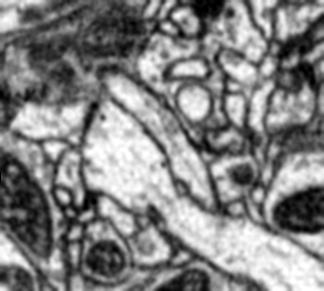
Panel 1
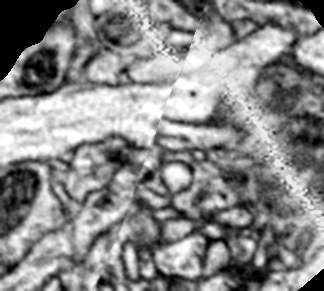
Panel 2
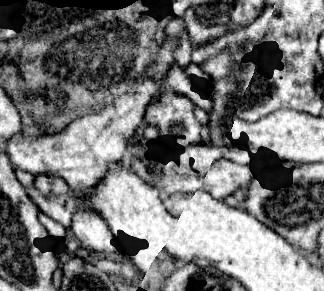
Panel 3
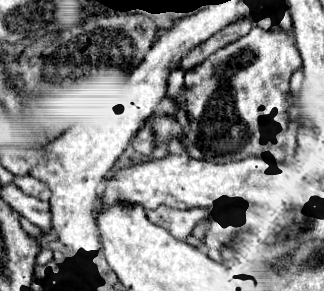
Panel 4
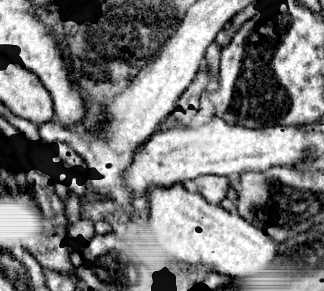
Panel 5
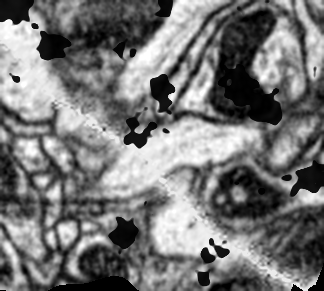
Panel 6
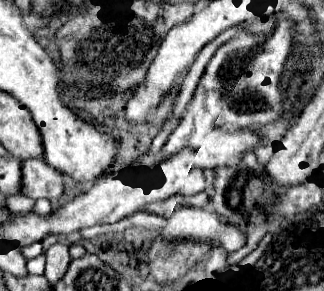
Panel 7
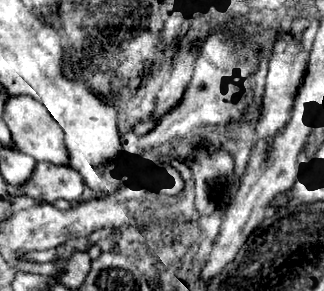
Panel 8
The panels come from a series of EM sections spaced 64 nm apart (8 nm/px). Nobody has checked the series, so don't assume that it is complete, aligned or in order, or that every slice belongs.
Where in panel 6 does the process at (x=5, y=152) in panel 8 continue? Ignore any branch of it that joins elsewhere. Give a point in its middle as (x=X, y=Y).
(x=27, y=151)

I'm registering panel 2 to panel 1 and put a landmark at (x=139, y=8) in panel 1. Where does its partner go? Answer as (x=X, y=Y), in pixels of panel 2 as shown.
(x=279, y=210)

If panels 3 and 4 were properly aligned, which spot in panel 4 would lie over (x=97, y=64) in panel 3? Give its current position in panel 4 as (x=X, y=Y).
(x=86, y=72)

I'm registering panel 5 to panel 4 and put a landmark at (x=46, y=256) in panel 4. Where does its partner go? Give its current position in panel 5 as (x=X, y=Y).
(x=88, y=225)

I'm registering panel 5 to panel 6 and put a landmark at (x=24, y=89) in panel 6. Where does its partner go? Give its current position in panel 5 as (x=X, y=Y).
(x=29, y=96)

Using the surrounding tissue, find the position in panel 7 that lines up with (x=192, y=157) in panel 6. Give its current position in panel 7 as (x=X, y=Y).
(x=207, y=161)

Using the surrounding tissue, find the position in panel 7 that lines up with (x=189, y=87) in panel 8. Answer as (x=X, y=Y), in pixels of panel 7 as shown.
(x=193, y=111)

